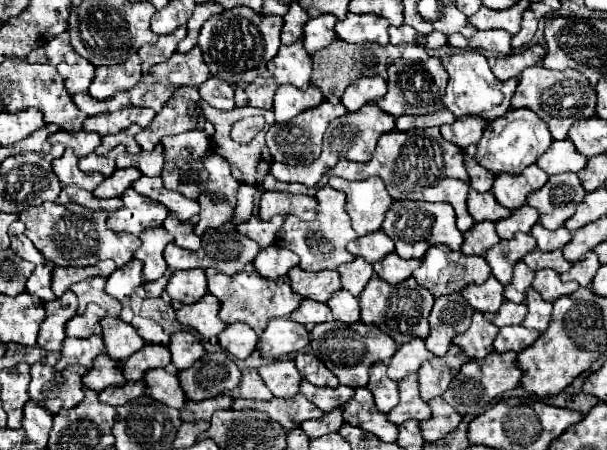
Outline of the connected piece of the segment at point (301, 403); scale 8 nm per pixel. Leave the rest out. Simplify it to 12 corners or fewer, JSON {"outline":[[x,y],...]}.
{"outline":[[305,395],[291,399],[235,399],[235,409],[257,409],[291,431],[323,417]]}

